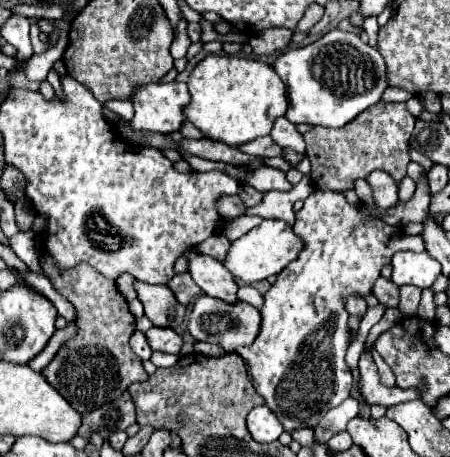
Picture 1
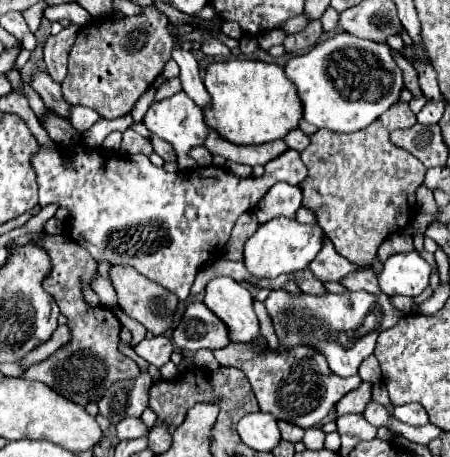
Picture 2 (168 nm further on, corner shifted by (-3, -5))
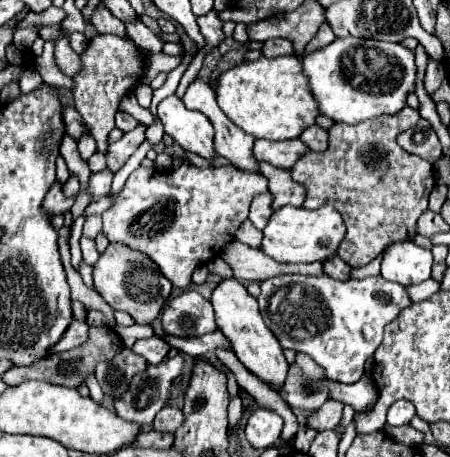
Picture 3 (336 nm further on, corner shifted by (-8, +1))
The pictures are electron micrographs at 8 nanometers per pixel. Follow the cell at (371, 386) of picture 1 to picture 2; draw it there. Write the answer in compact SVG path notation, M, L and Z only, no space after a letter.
M361 382L359 388L347 392L347 396L343 396L343 400L339 400L337 404L337 414L349 414L349 412L363 412L363 408L371 402L371 384L369 382Z

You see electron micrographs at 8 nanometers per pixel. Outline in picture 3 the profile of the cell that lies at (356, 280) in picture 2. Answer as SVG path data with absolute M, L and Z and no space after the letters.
M332 256L324 262L324 274L332 276L336 280L348 280L350 278L350 266L340 256Z

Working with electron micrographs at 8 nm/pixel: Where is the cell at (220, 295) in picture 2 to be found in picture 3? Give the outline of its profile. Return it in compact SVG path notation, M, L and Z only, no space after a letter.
M224 280L212 292L210 302L216 312L218 330L232 342L232 350L236 352L238 360L248 368L248 372L258 376L266 386L270 386L272 390L280 390L288 374L288 362L282 354L280 342L264 326L264 320L256 306L256 298L252 298L238 280Z

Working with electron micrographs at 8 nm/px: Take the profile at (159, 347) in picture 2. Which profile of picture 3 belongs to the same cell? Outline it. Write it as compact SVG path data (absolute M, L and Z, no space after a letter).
M152 336L152 338L146 338L146 340L138 340L134 346L132 346L132 352L134 354L140 354L142 358L146 358L150 364L158 364L166 358L170 346L160 338L160 336Z

